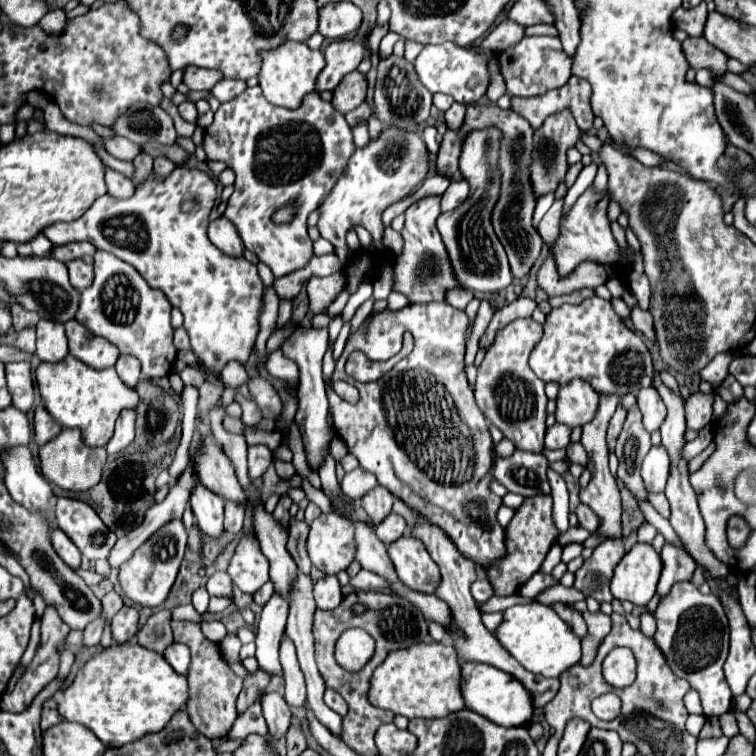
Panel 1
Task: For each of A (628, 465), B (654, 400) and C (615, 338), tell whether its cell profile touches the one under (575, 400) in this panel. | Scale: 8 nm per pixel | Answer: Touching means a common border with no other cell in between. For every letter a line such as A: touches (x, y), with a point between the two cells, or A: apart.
A: apart
B: apart
C: touches (583, 380)

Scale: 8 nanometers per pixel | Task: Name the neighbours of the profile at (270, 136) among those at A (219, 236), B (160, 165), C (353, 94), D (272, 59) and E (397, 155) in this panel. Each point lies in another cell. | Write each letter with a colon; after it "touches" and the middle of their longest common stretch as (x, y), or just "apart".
A: touches (234, 229)
B: apart
C: touches (336, 109)
D: touches (282, 106)
E: touches (336, 179)

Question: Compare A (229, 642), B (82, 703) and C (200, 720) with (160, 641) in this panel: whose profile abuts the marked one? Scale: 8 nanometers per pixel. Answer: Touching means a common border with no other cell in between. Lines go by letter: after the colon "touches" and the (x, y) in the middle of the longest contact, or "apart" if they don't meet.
A: apart
B: touches (148, 648)
C: touches (172, 631)

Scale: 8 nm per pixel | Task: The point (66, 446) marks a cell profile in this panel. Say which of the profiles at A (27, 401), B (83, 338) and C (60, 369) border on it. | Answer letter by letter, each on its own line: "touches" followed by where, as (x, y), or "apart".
A: apart
B: apart
C: touches (81, 437)

